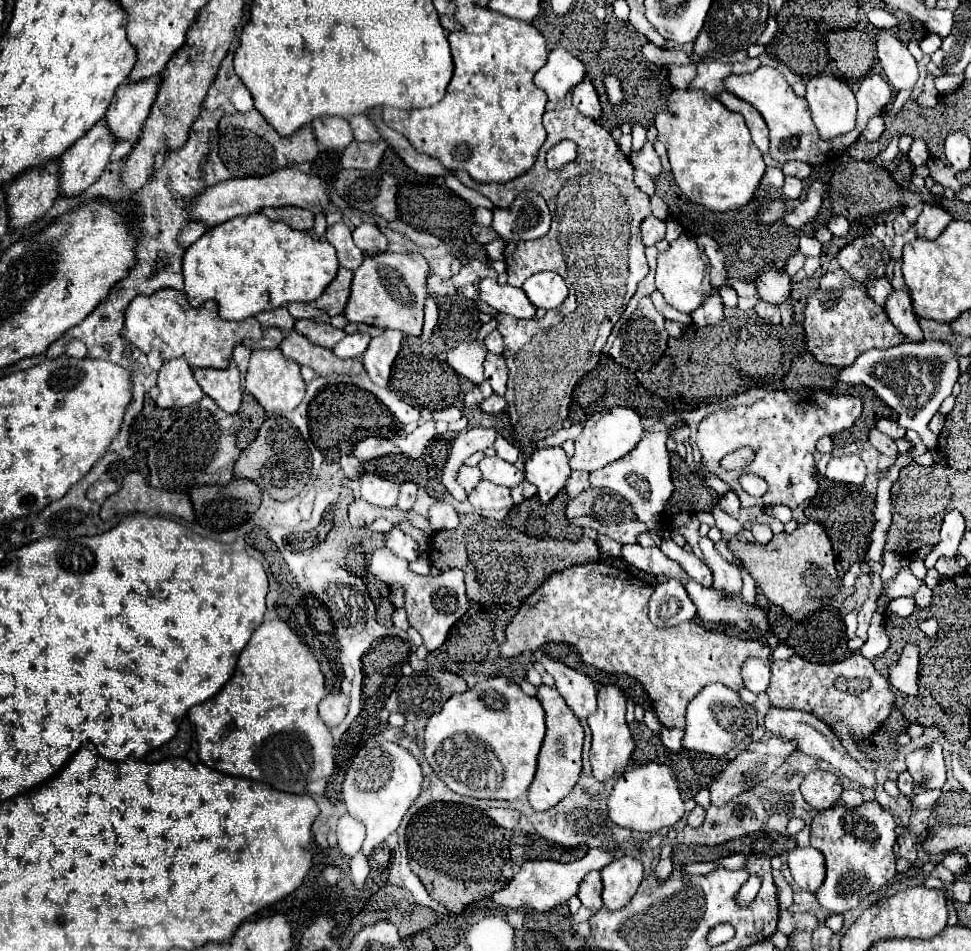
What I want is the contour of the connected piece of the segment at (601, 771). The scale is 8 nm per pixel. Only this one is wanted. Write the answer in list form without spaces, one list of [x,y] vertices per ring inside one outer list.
[[[606,685],[598,689],[598,709],[592,717],[588,717],[588,725],[592,731],[592,749],[590,749],[590,765],[592,775],[598,781],[608,781],[614,775],[622,775],[630,765],[630,757],[634,753],[634,739],[626,725],[626,699],[622,691],[614,685]]]

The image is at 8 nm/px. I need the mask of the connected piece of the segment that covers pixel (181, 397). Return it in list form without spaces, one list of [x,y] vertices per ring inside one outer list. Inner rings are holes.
[[[170,359],[162,365],[158,373],[158,389],[160,395],[156,399],[156,405],[164,409],[182,409],[194,405],[204,397],[200,385],[192,375],[192,369],[184,359]]]

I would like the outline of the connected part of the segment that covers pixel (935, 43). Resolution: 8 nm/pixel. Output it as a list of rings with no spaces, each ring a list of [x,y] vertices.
[[[930,33],[930,35],[926,35],[926,37],[920,41],[920,49],[922,49],[926,55],[932,55],[932,53],[940,47],[940,43],[942,43],[942,39],[940,39],[938,35]]]

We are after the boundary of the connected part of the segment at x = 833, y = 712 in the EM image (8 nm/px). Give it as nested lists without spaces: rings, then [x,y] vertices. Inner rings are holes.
[[[854,651],[850,653],[850,657],[838,663],[812,663],[797,654],[788,657],[786,661],[774,661],[772,683],[766,695],[770,697],[770,703],[778,709],[798,709],[812,713],[826,725],[832,725],[832,731],[842,741],[850,739],[854,745],[870,739],[876,731],[880,731],[880,727],[888,721],[890,713],[896,709],[894,693],[890,691],[888,679],[880,675],[868,659]],[[858,681],[868,683],[860,693],[850,693],[838,687],[854,685]]]

